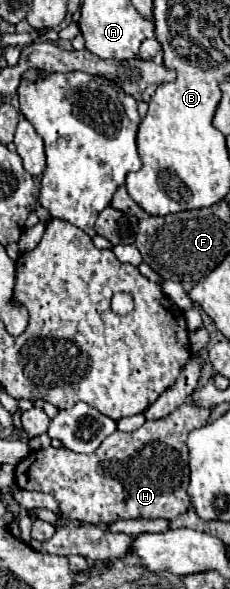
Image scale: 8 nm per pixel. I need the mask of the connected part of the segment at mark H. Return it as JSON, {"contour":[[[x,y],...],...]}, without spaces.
{"contour":[[[190,400],[178,406],[172,414],[160,420],[148,420],[134,432],[116,430],[110,434],[96,452],[92,454],[76,454],[66,448],[46,448],[30,452],[16,466],[16,484],[22,490],[36,490],[52,494],[62,508],[60,518],[64,520],[80,520],[96,526],[110,526],[124,518],[166,518],[172,520],[184,514],[190,508],[190,498],[186,494],[188,488],[188,446],[186,438],[192,430],[208,424],[212,408],[202,408],[192,404]]]}

